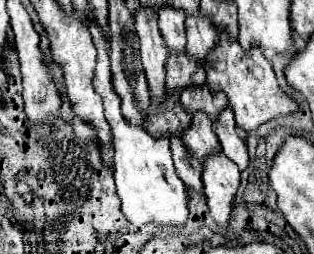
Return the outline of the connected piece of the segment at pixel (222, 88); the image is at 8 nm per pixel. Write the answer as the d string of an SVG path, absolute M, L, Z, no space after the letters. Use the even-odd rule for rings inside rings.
M236 38L218 40L216 48L208 56L206 80L214 94L224 92L228 96L228 102L230 102L234 118L236 118L236 126L246 132L254 132L262 124L298 110L298 104L280 90L274 70L270 66L270 62L264 58L262 50L250 50L250 54L244 54L244 50L238 46Z

